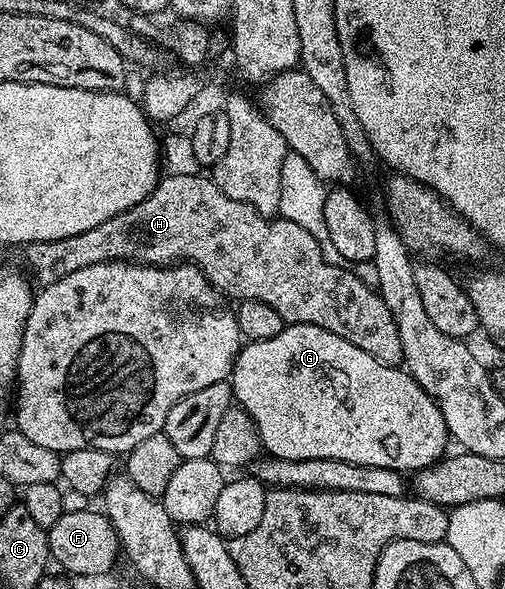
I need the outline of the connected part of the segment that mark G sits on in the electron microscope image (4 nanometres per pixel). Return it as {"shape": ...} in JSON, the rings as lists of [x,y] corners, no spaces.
{"shape":[[[292,323],[283,326],[276,337],[268,337],[268,341],[250,341],[239,351],[234,370],[228,380],[234,389],[234,403],[243,407],[252,417],[256,429],[260,433],[262,450],[265,454],[275,455],[281,459],[315,459],[316,457],[332,457],[336,461],[348,461],[356,465],[380,465],[380,469],[392,469],[403,473],[413,473],[431,467],[447,454],[448,432],[446,422],[432,397],[424,393],[424,389],[411,376],[409,371],[398,365],[384,363],[372,353],[364,353],[352,341],[344,341],[337,333],[328,333],[328,329],[320,329],[320,325],[304,325]]]}

